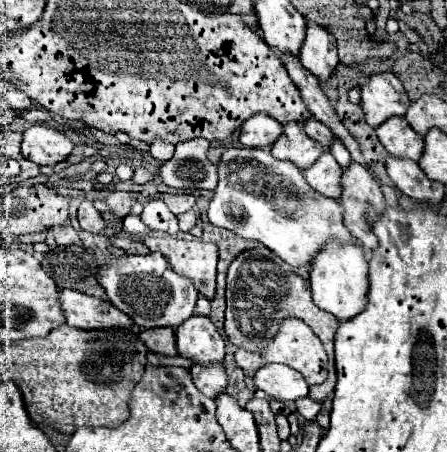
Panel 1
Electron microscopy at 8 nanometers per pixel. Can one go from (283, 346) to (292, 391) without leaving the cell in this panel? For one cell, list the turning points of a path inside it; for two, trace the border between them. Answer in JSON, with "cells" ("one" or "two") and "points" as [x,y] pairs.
{"cells":"two","points":[[253,378],[256,376],[257,370],[260,370],[267,364],[281,363],[300,372],[310,386]]}

